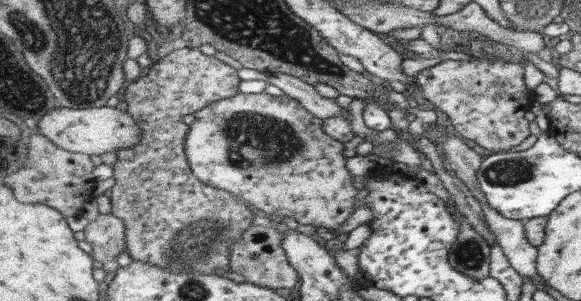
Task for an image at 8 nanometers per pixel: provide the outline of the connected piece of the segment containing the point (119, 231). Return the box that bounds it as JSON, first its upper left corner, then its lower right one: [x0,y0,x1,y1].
[87,213,128,265]

